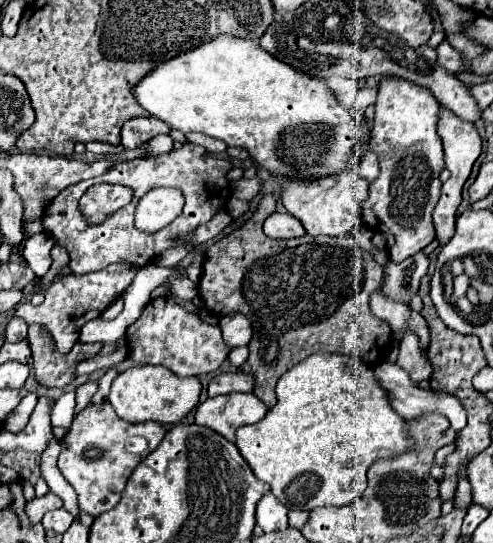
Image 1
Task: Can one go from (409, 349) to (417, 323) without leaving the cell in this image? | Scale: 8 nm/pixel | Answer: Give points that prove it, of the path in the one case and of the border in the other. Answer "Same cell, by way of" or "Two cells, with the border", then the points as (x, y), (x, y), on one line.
Two cells, with the border (407, 329), (419, 335), (421, 351), (425, 355), (427, 355)

